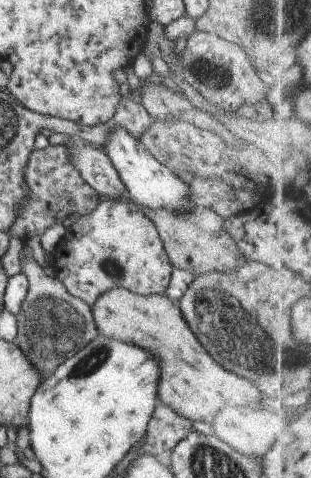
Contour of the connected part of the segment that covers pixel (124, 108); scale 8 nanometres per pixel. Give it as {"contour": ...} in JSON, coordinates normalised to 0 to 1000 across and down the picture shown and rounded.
{"contour":[[[395,203],[383,222],[370,226],[360,253],[383,268],[395,268],[402,276],[421,280],[434,293],[447,293],[450,282],[486,262],[489,247],[453,215],[402,207]]]}

